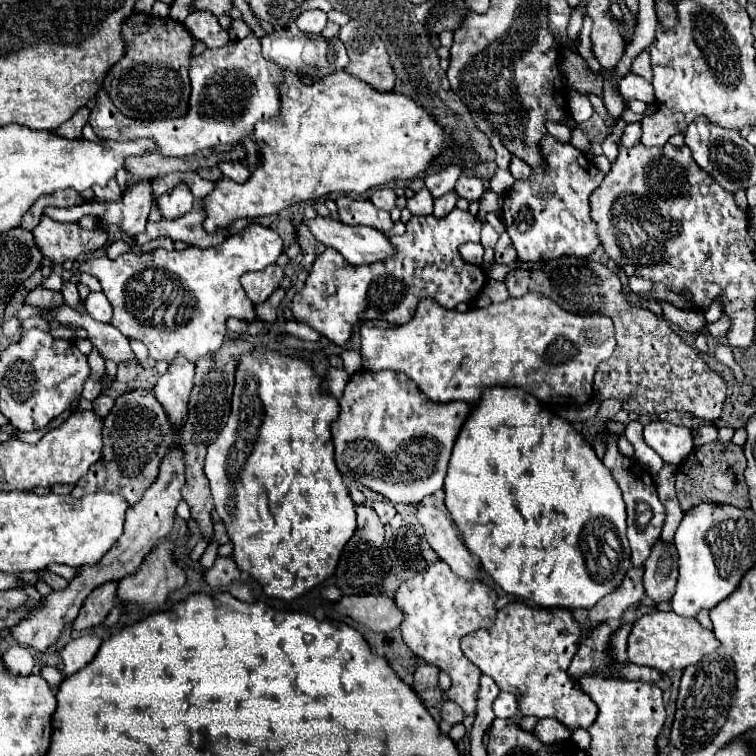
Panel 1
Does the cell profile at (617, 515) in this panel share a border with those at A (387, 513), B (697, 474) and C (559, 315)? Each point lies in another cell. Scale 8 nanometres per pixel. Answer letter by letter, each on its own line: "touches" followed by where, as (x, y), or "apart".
A: apart
B: apart
C: touches (517, 387)

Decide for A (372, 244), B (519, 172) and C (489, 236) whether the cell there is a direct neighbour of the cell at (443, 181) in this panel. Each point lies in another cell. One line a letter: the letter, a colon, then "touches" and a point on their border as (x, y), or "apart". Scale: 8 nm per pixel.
A: apart
B: apart
C: apart

